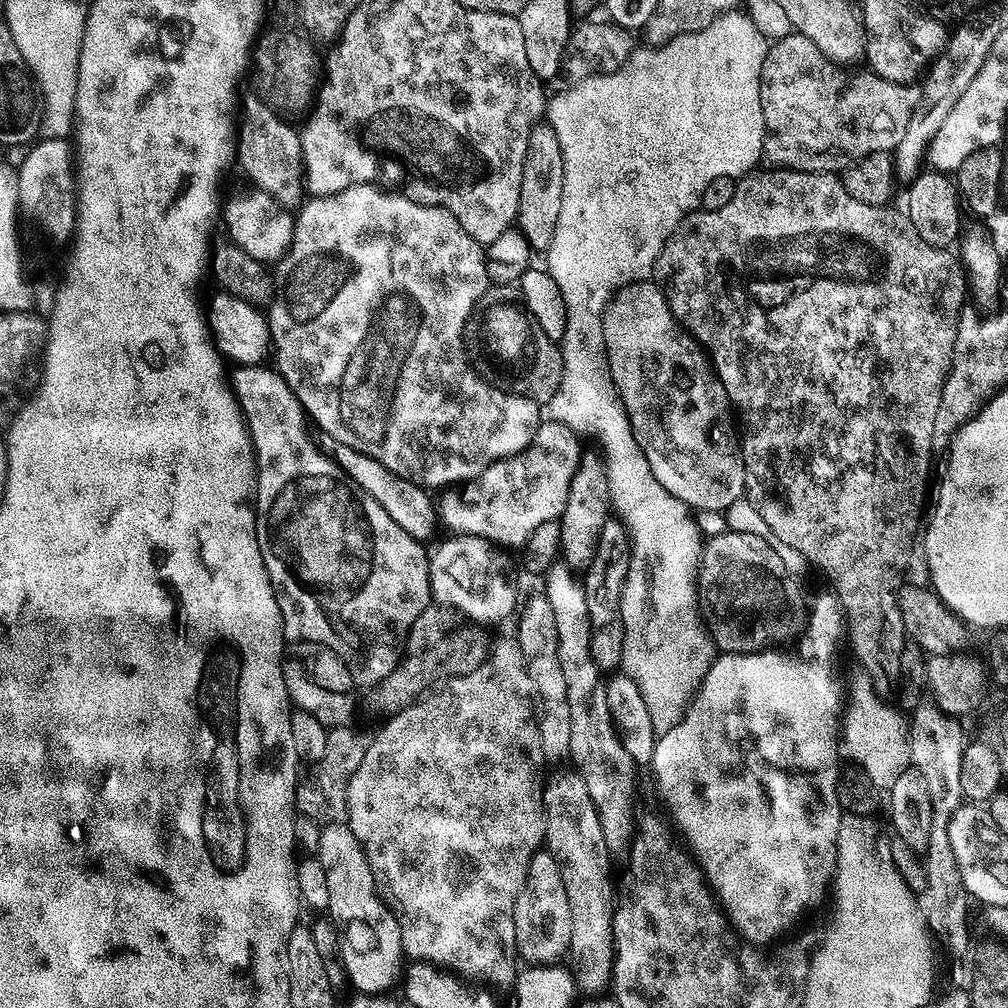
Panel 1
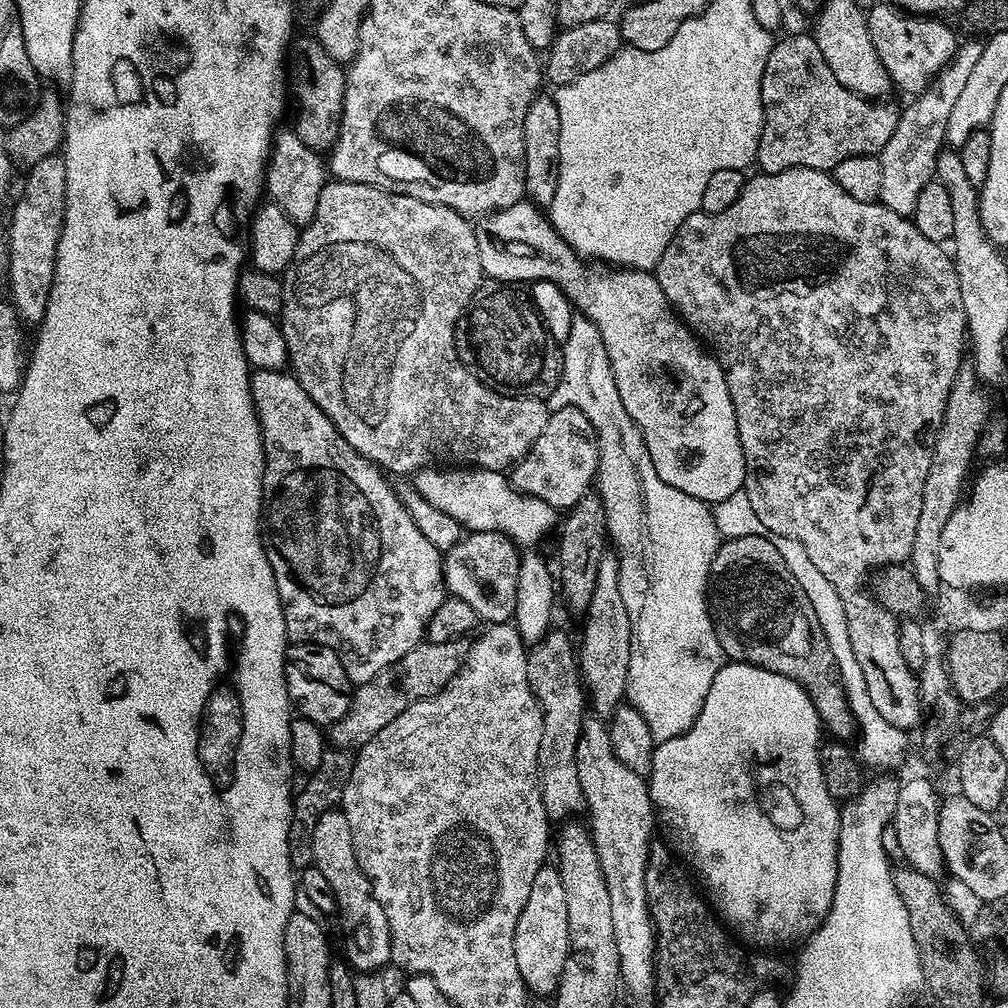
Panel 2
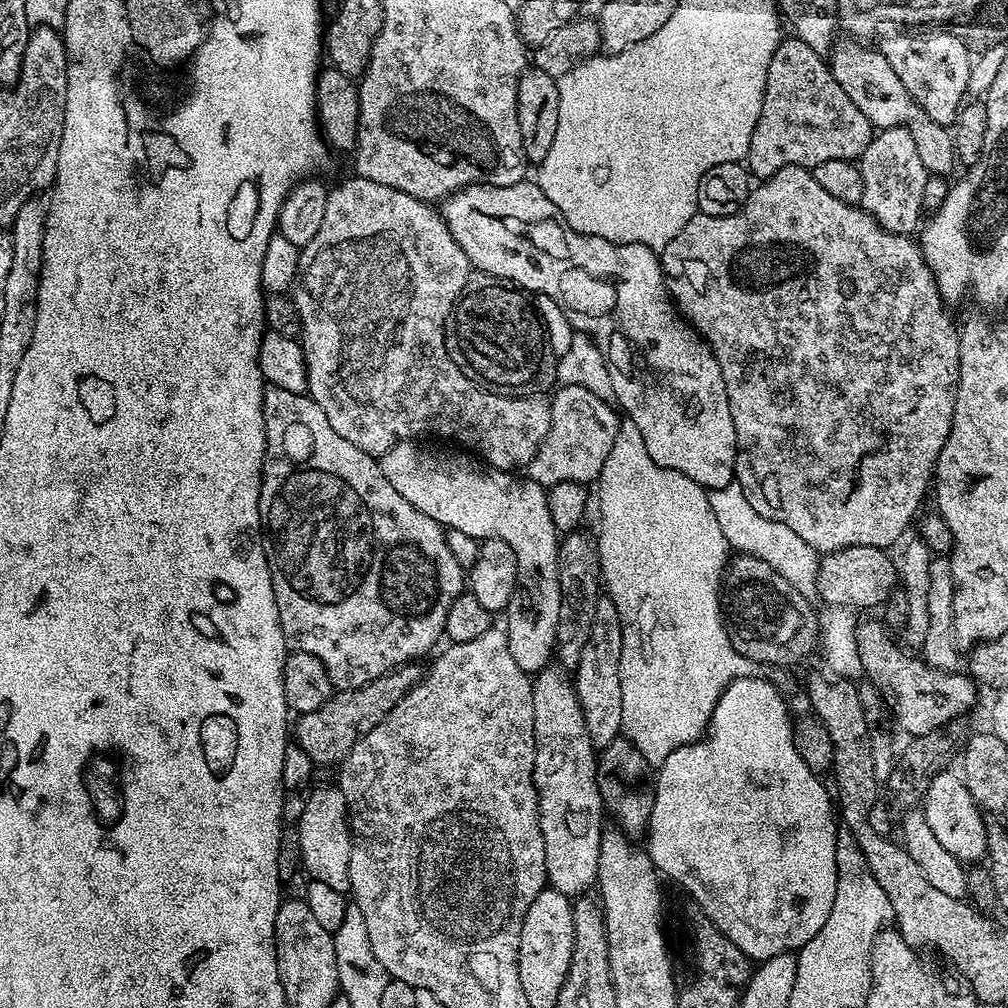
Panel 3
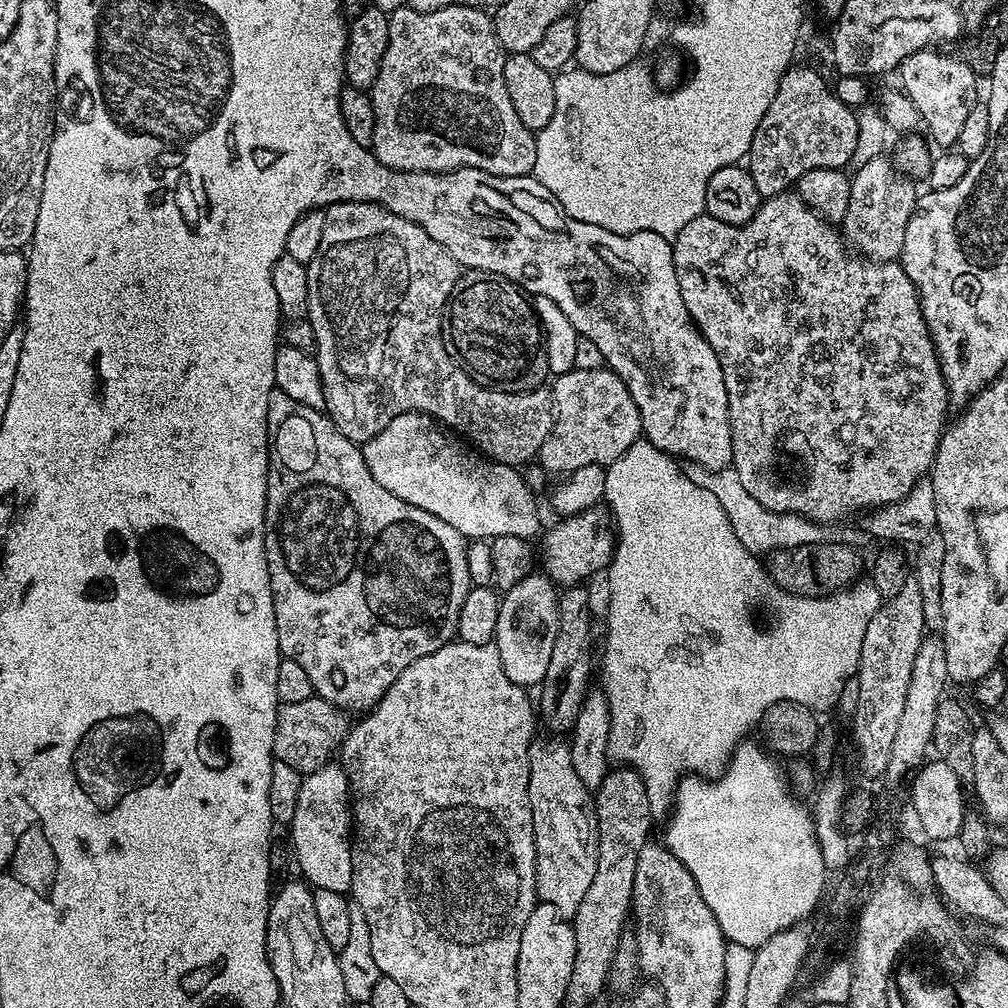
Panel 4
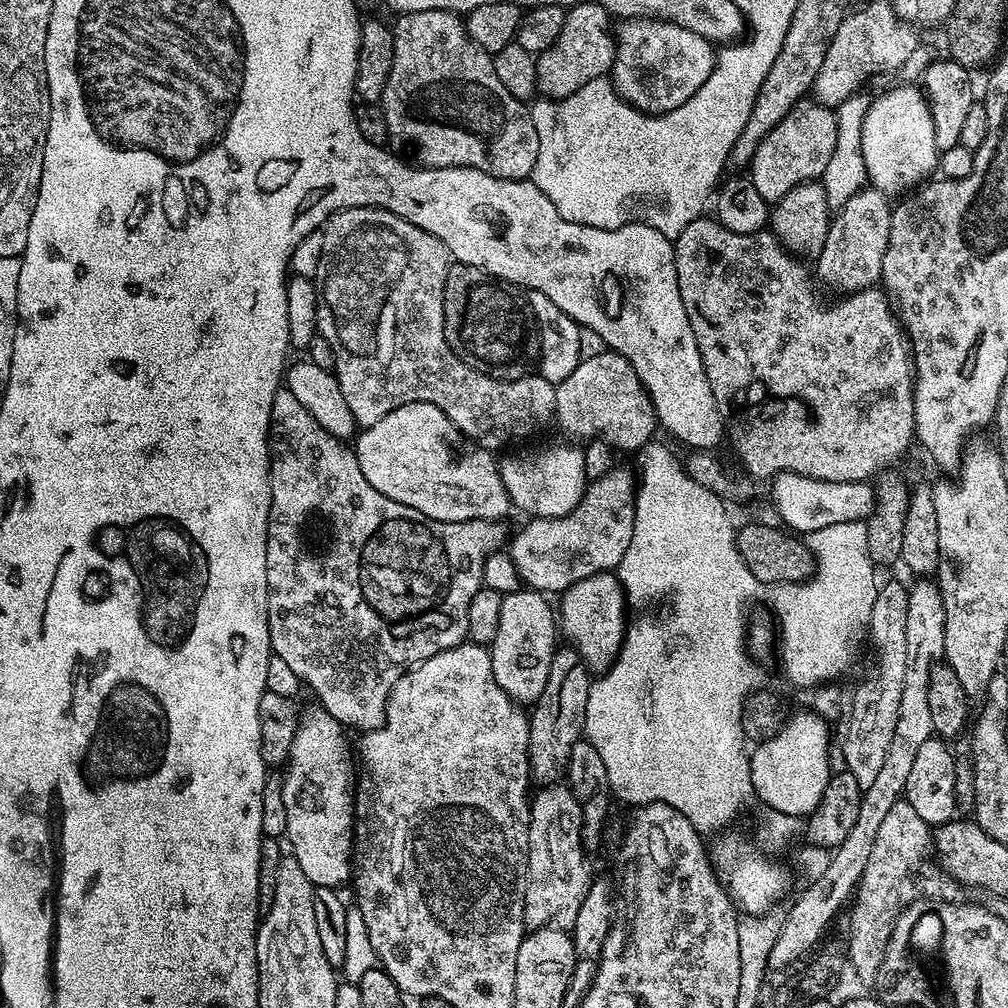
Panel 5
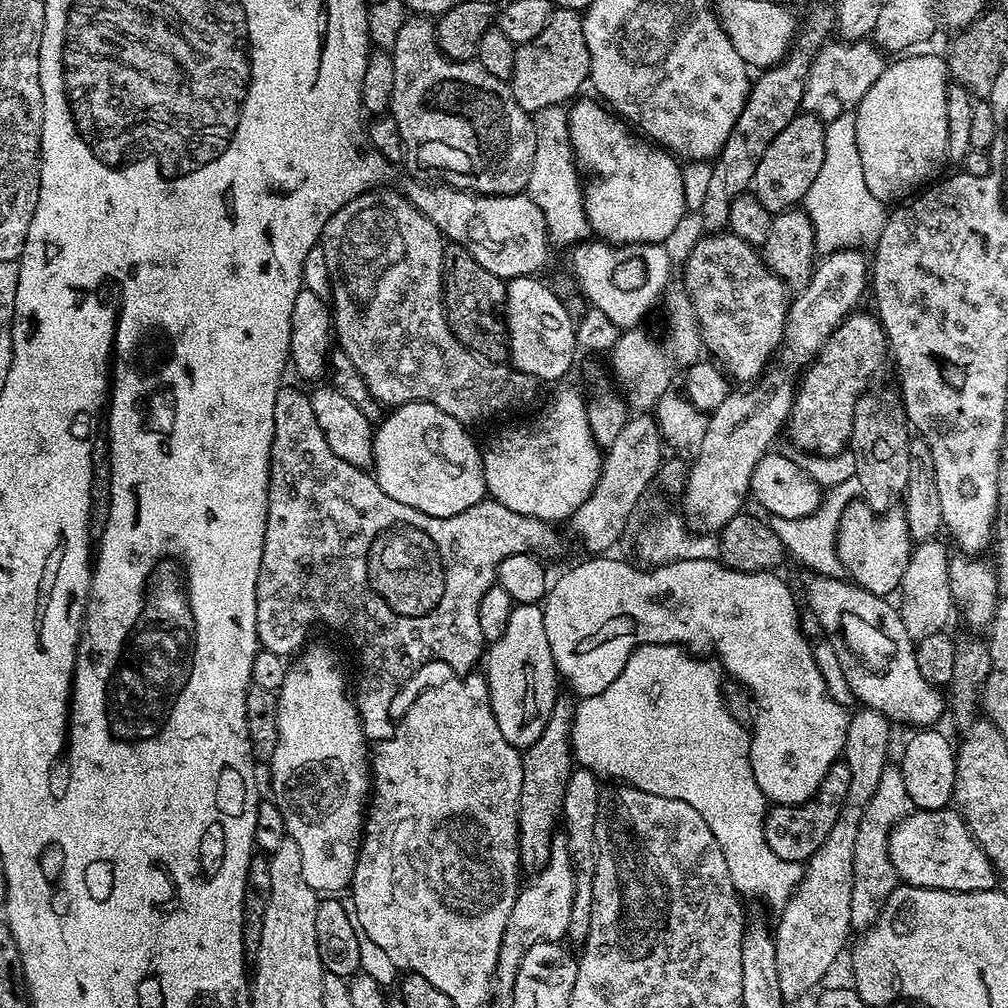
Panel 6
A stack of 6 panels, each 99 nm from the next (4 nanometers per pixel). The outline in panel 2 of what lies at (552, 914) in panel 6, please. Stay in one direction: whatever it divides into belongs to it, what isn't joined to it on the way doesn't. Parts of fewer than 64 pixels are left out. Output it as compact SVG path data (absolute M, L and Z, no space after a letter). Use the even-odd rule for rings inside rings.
M550 630L538 643L527 649L526 678L542 710L542 742L538 750L540 789L549 821L564 820L575 812L583 813L584 791L578 782L578 734L586 719L586 696L574 655L574 640L564 632Z

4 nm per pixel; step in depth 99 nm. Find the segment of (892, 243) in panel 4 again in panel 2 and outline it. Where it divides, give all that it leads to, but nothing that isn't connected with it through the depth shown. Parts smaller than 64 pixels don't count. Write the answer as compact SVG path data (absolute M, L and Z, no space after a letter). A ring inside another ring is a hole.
M976 38L957 43L951 62L941 70L931 86L908 102L912 104L903 105L898 126L894 126L894 134L890 134L890 142L886 142L884 149L878 153L882 166L879 203L885 204L900 216L911 217L918 202L918 194L922 194L922 186L933 183L936 159L940 156L946 140L950 110L954 110L954 102L958 102L958 97L962 95L962 89L970 79L978 58L982 58L983 49L983 43Z

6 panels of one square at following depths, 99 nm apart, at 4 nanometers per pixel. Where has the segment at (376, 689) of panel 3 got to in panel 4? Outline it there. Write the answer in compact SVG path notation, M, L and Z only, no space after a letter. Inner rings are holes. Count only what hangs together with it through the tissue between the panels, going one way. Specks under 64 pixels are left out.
M313 694L302 702L281 703L276 709L273 757L282 762L287 762L289 766L294 766L294 770L298 770L302 774L313 772L322 765L329 763L337 755L340 745L344 743L349 727L349 713L345 712L343 708L335 708L333 704L326 702L321 696Z

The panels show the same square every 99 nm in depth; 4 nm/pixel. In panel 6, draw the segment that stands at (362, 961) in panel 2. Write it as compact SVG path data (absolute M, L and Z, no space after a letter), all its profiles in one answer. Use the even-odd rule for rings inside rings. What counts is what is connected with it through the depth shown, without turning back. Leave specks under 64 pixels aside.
M314 644L305 647L287 665L285 680L282 682L279 691L276 692L278 742L274 746L274 754L270 761L273 792L271 795L274 797L274 803L278 806L278 810L282 810L287 839L298 842L298 850L302 853L302 878L306 878L306 882L317 894L336 894L339 893L336 892L339 888L347 889L351 885L354 866L356 865L356 854L360 850L360 841L364 831L364 817L366 815L366 801L370 796L370 741L364 734L364 727L360 721L360 712L356 708L355 699L350 695L349 681L348 684L344 681L344 672L336 665L335 654L330 649L323 648L320 644Z

